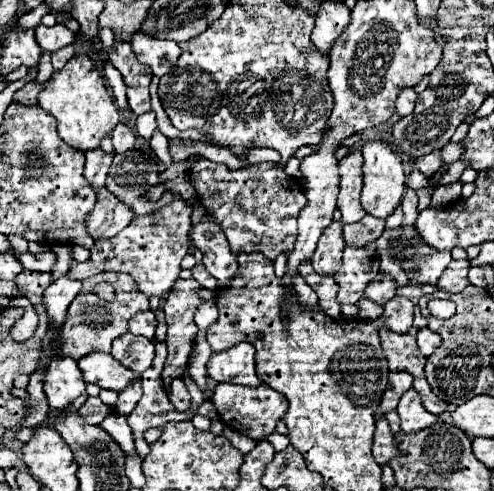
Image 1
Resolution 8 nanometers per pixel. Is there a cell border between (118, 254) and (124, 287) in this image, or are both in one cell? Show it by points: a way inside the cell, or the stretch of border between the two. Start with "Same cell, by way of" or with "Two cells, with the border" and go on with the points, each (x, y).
Two cells, with the border (87, 279), (91, 276), (94, 276), (95, 274), (100, 274), (108, 271), (127, 273), (135, 279), (137, 288), (149, 299)

